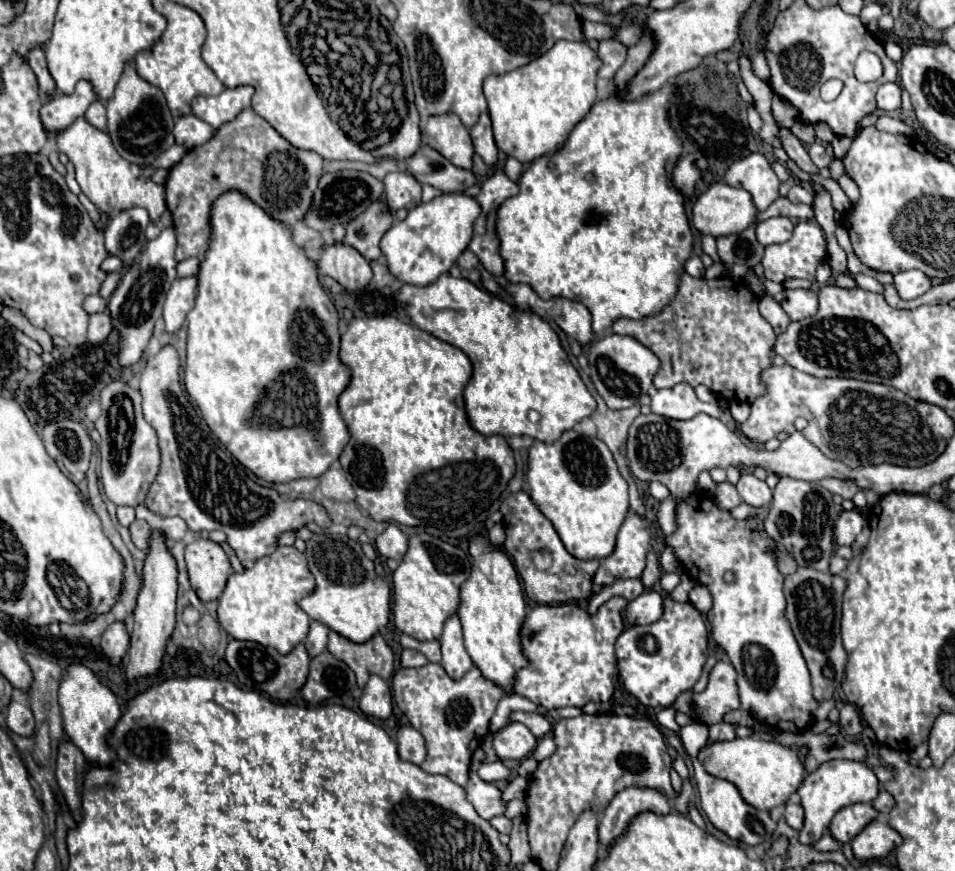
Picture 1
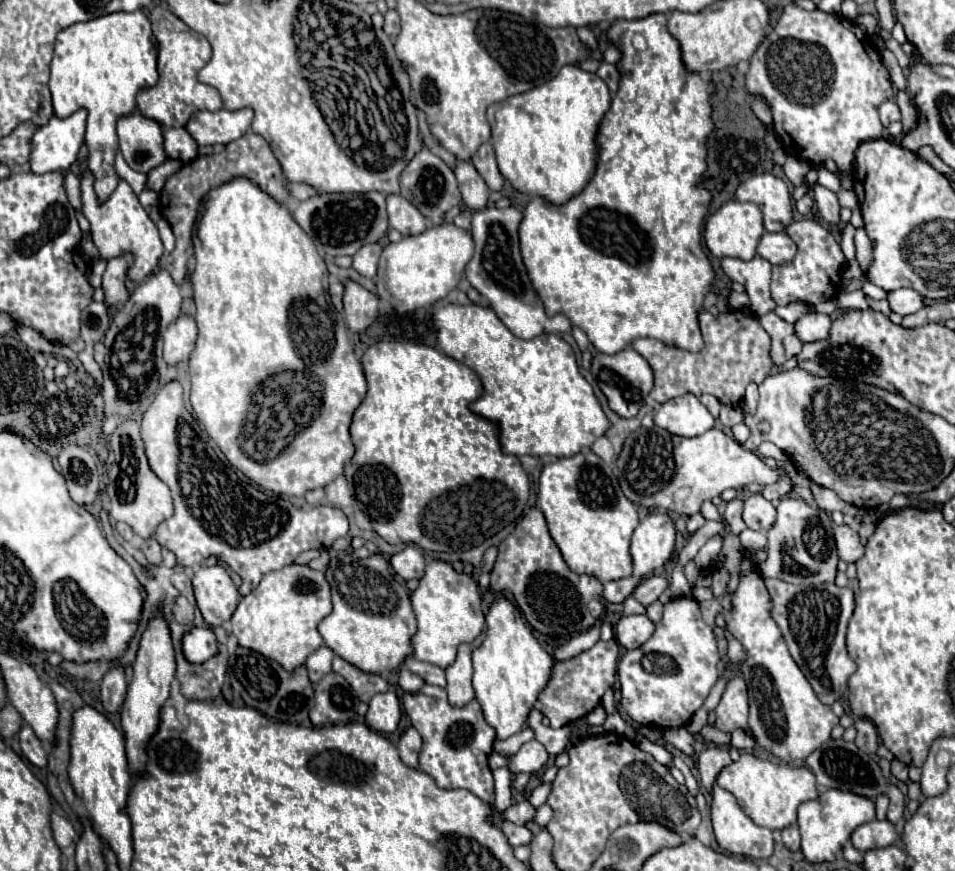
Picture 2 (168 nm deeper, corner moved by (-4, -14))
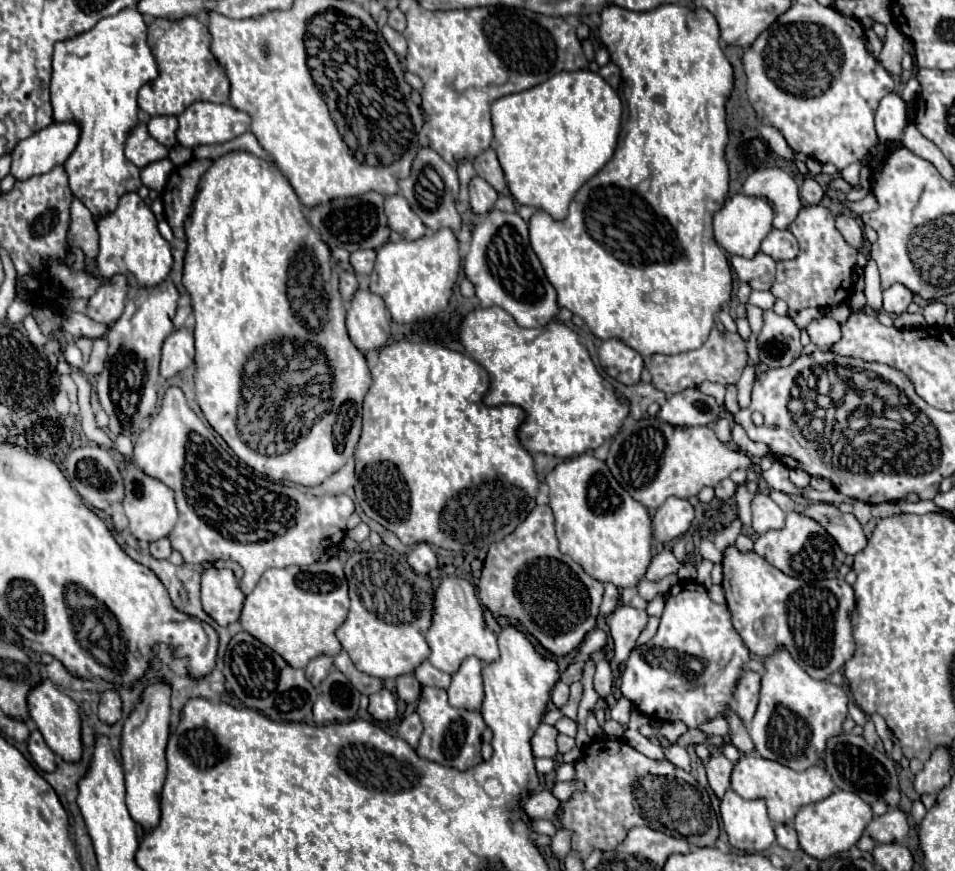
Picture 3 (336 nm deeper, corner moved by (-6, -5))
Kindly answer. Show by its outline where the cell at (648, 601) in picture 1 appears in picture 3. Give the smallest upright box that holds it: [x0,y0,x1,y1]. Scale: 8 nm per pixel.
[608,604,648,666]

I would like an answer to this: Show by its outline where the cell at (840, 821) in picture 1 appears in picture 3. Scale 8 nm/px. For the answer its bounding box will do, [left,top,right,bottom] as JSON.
[866,808,910,842]

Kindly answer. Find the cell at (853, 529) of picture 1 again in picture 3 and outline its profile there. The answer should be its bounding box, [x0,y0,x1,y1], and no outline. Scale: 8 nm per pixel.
[800,502,866,554]

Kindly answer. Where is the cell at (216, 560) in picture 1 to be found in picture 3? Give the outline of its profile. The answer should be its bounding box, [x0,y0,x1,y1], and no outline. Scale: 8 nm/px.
[202,566,244,626]

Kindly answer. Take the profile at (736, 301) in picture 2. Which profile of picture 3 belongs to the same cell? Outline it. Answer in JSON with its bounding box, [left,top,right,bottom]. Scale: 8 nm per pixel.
[748,292,776,310]

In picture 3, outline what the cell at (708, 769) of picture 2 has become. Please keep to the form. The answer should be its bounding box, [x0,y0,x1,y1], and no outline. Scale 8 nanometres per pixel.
[706,754,734,800]

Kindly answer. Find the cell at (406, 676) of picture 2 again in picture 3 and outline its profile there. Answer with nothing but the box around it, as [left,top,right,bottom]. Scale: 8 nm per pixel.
[396,676,422,704]

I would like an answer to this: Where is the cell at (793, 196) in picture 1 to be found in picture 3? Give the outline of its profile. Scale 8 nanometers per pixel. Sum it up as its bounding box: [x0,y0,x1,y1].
[800,178,826,204]

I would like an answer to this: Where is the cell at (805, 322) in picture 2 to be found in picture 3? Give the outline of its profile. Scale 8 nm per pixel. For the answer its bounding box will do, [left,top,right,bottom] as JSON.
[806,316,840,350]

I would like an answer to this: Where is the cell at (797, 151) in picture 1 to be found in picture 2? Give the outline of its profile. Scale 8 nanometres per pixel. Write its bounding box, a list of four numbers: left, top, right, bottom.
[812,183,840,227]

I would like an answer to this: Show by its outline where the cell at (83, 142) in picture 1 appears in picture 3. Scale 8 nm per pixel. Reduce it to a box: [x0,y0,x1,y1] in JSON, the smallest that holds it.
[96,192,174,290]

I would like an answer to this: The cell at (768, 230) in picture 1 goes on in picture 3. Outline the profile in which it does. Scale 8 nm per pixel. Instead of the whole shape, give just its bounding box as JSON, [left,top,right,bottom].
[760,230,798,260]

